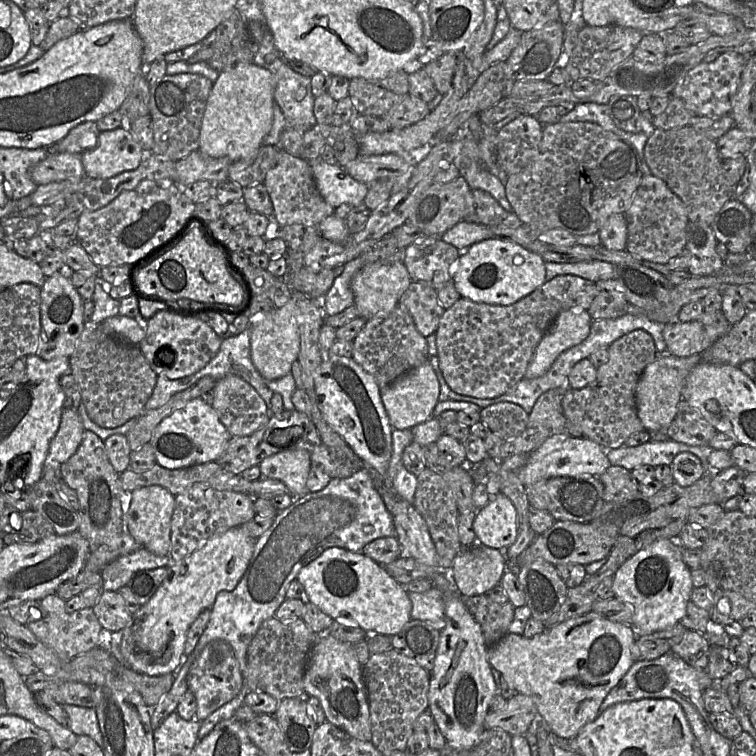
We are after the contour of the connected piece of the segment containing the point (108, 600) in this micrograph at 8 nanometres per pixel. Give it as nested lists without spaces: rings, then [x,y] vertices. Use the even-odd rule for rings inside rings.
[[[102,591],[97,604],[92,609],[101,626],[111,632],[124,630],[133,615],[118,591]]]

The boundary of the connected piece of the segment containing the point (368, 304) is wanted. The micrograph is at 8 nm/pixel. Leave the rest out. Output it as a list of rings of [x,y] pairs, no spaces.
[[[374,262],[353,277],[351,289],[359,317],[370,320],[387,315],[398,305],[412,279],[403,262]]]

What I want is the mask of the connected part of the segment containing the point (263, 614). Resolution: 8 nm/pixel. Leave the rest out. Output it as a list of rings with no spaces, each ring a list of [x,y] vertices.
[[[368,467],[360,469],[348,478],[331,479],[328,485],[320,491],[308,491],[301,497],[294,497],[292,504],[288,508],[279,511],[271,527],[256,539],[254,552],[249,565],[236,588],[232,591],[221,591],[217,594],[216,600],[211,608],[209,622],[196,648],[193,653],[187,657],[187,660],[184,660],[184,658],[181,659],[177,668],[172,672],[175,676],[175,680],[171,689],[152,707],[152,729],[155,730],[158,728],[171,713],[176,711],[179,702],[188,691],[187,679],[192,664],[203,648],[214,640],[225,640],[232,647],[244,678],[244,686],[235,698],[215,710],[201,722],[198,732],[198,742],[211,732],[219,722],[234,718],[236,710],[244,704],[244,699],[249,692],[246,686],[247,653],[249,645],[261,624],[268,618],[274,617],[279,606],[287,599],[286,591],[289,584],[293,580],[296,580],[301,568],[318,558],[327,548],[340,547],[353,552],[362,552],[364,546],[374,539],[392,536],[395,536],[393,516],[388,512],[383,499],[375,489],[372,471],[370,471]]]

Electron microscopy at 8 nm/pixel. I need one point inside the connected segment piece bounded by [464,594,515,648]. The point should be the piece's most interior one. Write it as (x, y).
(494, 618)

